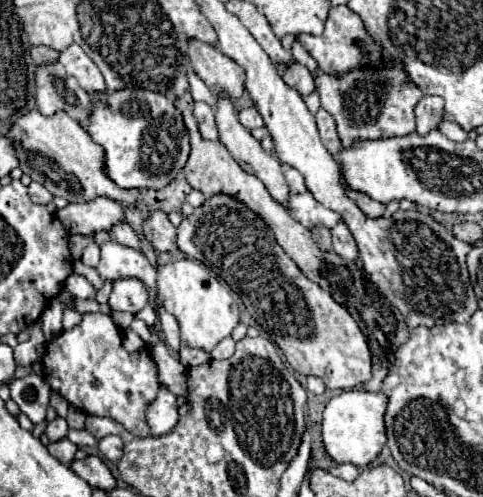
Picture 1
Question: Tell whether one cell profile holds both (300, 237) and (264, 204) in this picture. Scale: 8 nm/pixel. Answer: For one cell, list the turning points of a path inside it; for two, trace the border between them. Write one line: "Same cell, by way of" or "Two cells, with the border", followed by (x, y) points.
Same cell, by way of (282, 222)

